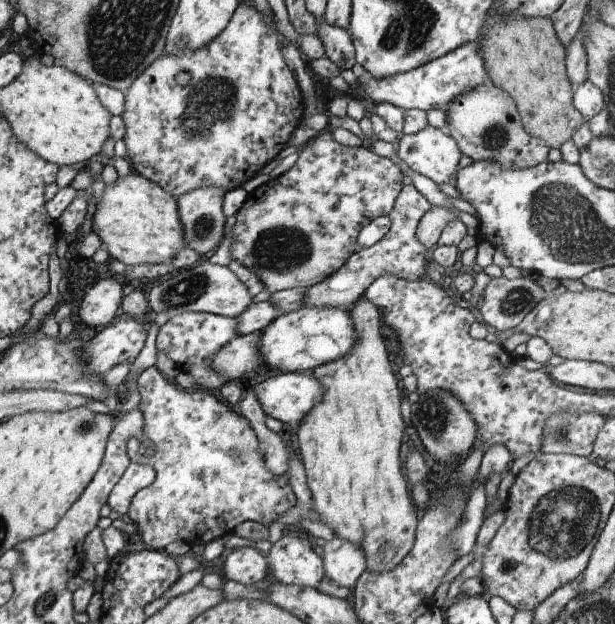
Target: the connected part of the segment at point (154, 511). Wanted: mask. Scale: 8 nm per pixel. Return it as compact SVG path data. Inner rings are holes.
M156 367L148 368L144 370L142 374L139 374L138 392L140 392L142 400L140 400L138 408L140 408L140 412L144 414L143 438L130 438L130 440L128 440L128 457L130 461L152 466L155 471L154 483L140 490L140 492L132 498L132 504L130 504L128 510L128 516L132 519L132 523L138 526L137 534L142 536L142 540L144 540L150 548L153 548L152 550L164 552L169 544L178 542L178 540L185 541L190 546L196 544L205 546L214 540L232 534L236 526L247 521L270 526L276 518L280 517L280 514L284 514L284 512L288 512L288 510L297 506L297 497L294 495L292 488L290 488L290 484L287 483L285 486L280 486L280 484L278 484L279 476L274 476L274 474L266 468L266 462L264 462L264 458L260 456L258 438L256 438L256 434L254 434L254 430L252 430L250 424L248 424L247 420L241 414L237 413L237 410L228 408L226 403L217 400L215 396L208 394L208 392L200 392L200 390L198 390L198 392L186 392L186 390L179 387L175 382L171 383L162 376L163 374ZM144 440L149 440L155 446L155 453L153 455L147 456L146 454L140 454L139 450Z

